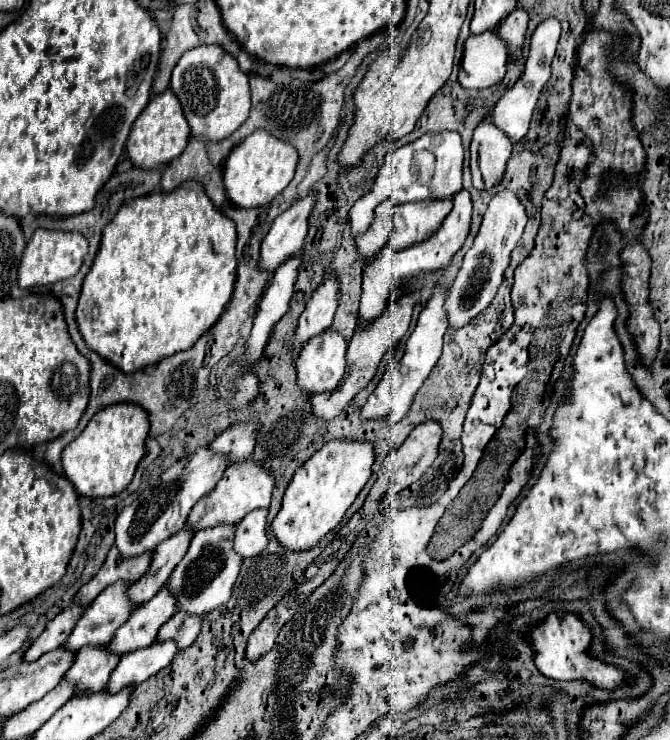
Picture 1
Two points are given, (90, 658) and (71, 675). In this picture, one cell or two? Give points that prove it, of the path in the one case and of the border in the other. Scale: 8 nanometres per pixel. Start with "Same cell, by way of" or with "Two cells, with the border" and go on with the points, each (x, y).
Same cell, by way of (79, 664)

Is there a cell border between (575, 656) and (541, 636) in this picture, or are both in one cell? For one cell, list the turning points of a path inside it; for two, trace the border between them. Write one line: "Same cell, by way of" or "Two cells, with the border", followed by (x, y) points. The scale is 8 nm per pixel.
Same cell, by way of (572, 653)

